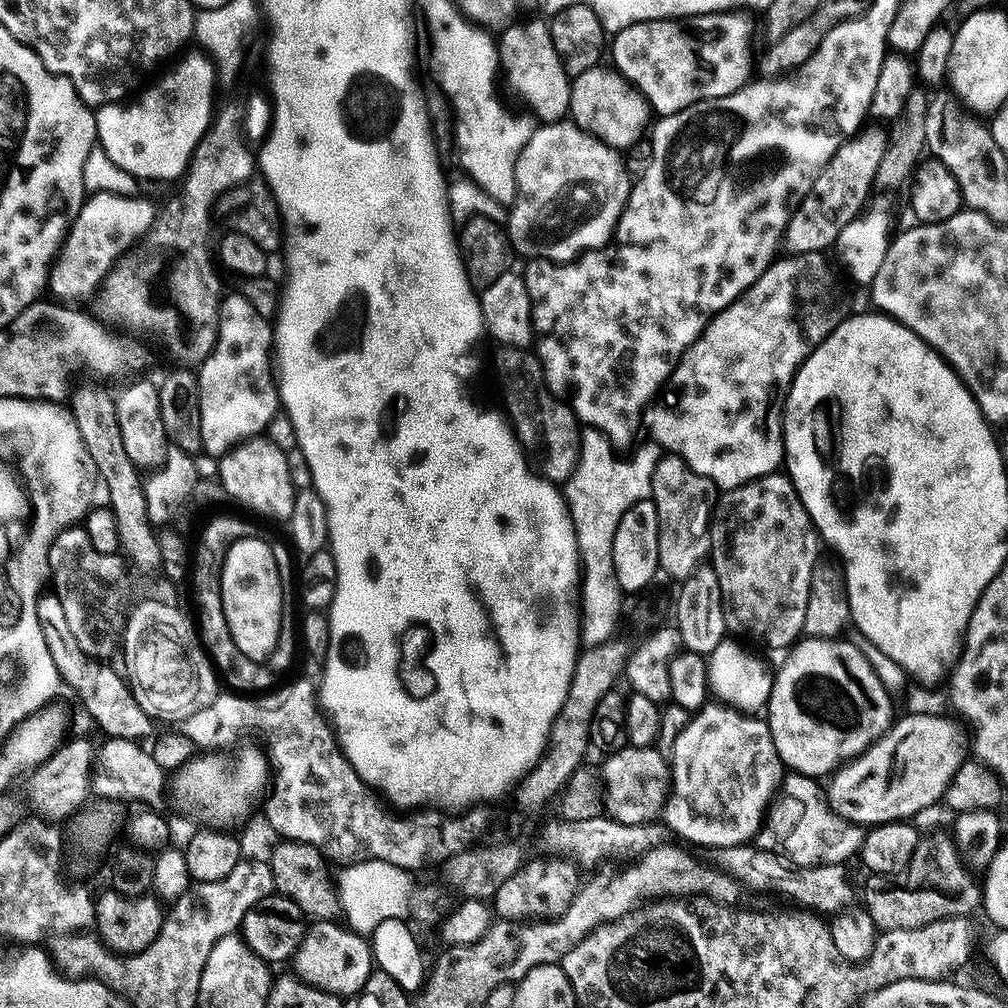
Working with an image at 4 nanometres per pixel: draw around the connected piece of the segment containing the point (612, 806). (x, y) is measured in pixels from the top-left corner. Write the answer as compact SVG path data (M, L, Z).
M620 748L607 757L602 771L604 806L613 820L633 826L644 826L661 815L670 791L670 764L665 753L650 748Z

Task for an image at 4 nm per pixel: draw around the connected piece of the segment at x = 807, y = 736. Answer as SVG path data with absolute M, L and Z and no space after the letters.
M804 638L788 654L780 673L775 673L772 682L772 693L768 695L766 705L766 723L781 761L791 771L793 768L794 771L801 772L804 778L820 778L816 776L824 775L827 777L845 762L866 751L888 731L894 720L894 700L882 686L878 674L874 674L870 662L866 662L864 655L847 639Z

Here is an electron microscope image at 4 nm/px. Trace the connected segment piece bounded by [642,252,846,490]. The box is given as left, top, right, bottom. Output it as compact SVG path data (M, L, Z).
M804 252L801 256L788 256L777 259L767 270L736 299L730 306L723 308L718 315L712 317L712 321L704 327L704 332L692 343L684 356L676 363L676 369L668 377L668 383L663 389L662 395L655 402L648 405L642 417L643 427L653 441L659 444L665 453L680 456L698 474L710 478L716 484L717 489L727 490L736 488L739 484L745 484L751 480L757 480L759 476L771 476L781 467L784 460L784 425L782 413L784 410L784 399L788 396L788 389L792 387L792 379L796 377L796 371L804 362L804 357L809 356L814 349L845 319L844 300L840 297L840 288L836 285L836 276L828 265L828 260L820 252Z

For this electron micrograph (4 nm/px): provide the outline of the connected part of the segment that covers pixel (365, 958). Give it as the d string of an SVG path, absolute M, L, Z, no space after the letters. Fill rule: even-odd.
M321 920L305 931L302 942L296 948L294 972L305 984L312 984L324 992L347 998L362 990L368 975L374 971L374 961L371 943L351 928L339 928L338 925L339 923L330 920Z

